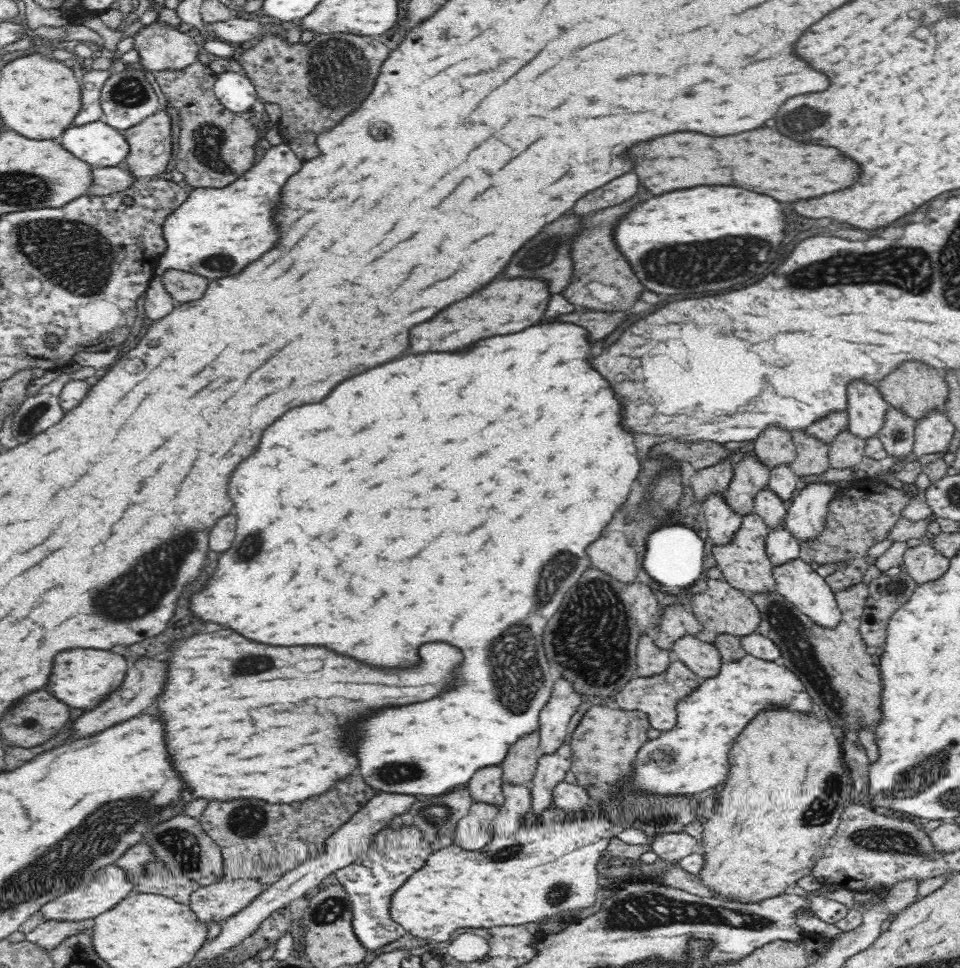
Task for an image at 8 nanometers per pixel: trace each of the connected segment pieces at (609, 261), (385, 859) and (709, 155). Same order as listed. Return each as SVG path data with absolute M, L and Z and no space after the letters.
M640 186L638 194L632 196L630 200L618 204L618 206L612 206L612 208L606 208L606 210L600 210L598 214L594 214L588 222L590 226L586 230L582 230L584 234L580 234L576 240L574 240L573 246L573 259L574 259L574 274L570 284L566 286L562 295L568 299L568 301L574 303L578 308L602 308L602 310L610 310L610 306L604 306L604 304L598 304L596 296L590 294L590 290L586 288L588 284L592 282L600 282L604 286L616 286L620 288L620 304L634 304L636 300L640 299L640 294L644 292L645 286L642 281L638 280L638 275L634 274L629 258L620 250L620 245L616 242L617 238L614 238L614 232L616 232L616 226L618 222L630 214L630 210L634 210L640 202L648 200L652 194Z
M406 820L403 826L393 829L386 827L376 833L368 852L368 856L372 856L370 858L372 862L353 863L335 873L334 879L346 890L352 904L355 934L369 951L397 941L407 934L390 915L390 910L393 909L393 897L415 873L426 867L430 854L432 854L430 843L426 842L422 838L422 833Z
M758 128L724 138L712 138L698 132L670 134L658 138L650 146L634 150L634 154L642 156L636 172L652 194L726 184L758 190L780 202L796 202L852 188L862 176L862 166L844 156L838 148L792 140L774 128Z

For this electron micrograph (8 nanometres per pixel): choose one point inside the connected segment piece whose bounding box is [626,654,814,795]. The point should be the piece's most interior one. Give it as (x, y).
(692, 757)

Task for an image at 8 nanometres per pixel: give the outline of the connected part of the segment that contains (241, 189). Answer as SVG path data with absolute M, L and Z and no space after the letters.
M281 143L276 146L269 146L265 151L262 158L253 166L252 169L245 172L234 182L226 187L194 187L188 189L187 197L184 202L173 210L162 223L162 236L165 240L166 246L160 260L154 265L153 272L156 275L160 275L167 269L173 268L174 270L182 270L184 272L192 272L192 274L198 274L198 276L204 276L204 278L224 278L224 276L230 276L230 274L238 274L248 262L256 260L260 254L264 254L272 244L274 244L274 238L278 236L276 230L274 230L274 224L272 224L272 210L274 210L274 202L278 202L278 194L280 194L280 188L284 186L286 178L290 178L294 172L300 170L300 164L302 164L297 154L286 143Z

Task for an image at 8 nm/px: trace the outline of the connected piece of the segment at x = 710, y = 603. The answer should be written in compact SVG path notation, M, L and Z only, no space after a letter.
M716 566L706 572L706 590L692 596L691 612L702 625L702 630L696 634L696 638L702 642L714 645L722 634L730 634L740 638L758 633L762 617L758 607L752 602L750 594L736 590L729 585L722 571Z

